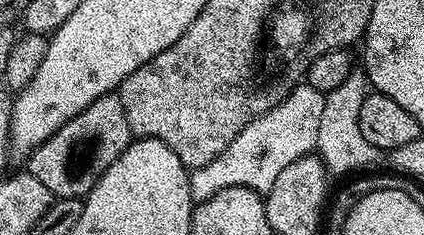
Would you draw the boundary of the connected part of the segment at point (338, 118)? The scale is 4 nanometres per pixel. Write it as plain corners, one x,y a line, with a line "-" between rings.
353,72
347,77
345,84
341,84
338,88
333,88
326,94
325,113
321,116
321,129
317,132
317,157
327,167
328,175
335,176
335,174
351,173
351,175
354,175
356,172
363,172
371,168
366,168
366,166
373,165
378,158
381,158
380,151
376,150
373,144
369,144
369,140
365,140
365,135
361,133
361,124
359,123
361,120
361,104
368,92
369,83
366,73

